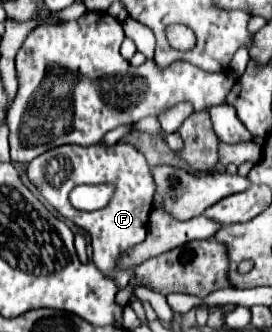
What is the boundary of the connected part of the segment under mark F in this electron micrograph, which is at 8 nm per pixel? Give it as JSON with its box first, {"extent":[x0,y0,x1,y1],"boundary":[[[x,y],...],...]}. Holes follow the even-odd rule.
{"extent":[28,143,156,283],"boundary":[[[100,143],[90,147],[62,145],[36,157],[28,165],[28,179],[38,187],[42,197],[58,213],[62,213],[66,219],[74,221],[78,227],[90,233],[94,249],[92,261],[100,271],[104,271],[104,275],[110,275],[116,283],[130,283],[136,277],[136,267],[120,269],[120,259],[128,249],[140,245],[148,235],[148,215],[152,209],[156,187],[142,153],[138,153],[132,145],[126,143],[116,143],[110,147],[104,147]],[[82,183],[114,183],[116,193],[104,209],[90,213],[78,211],[70,205],[68,193],[72,191],[72,187]]]}

